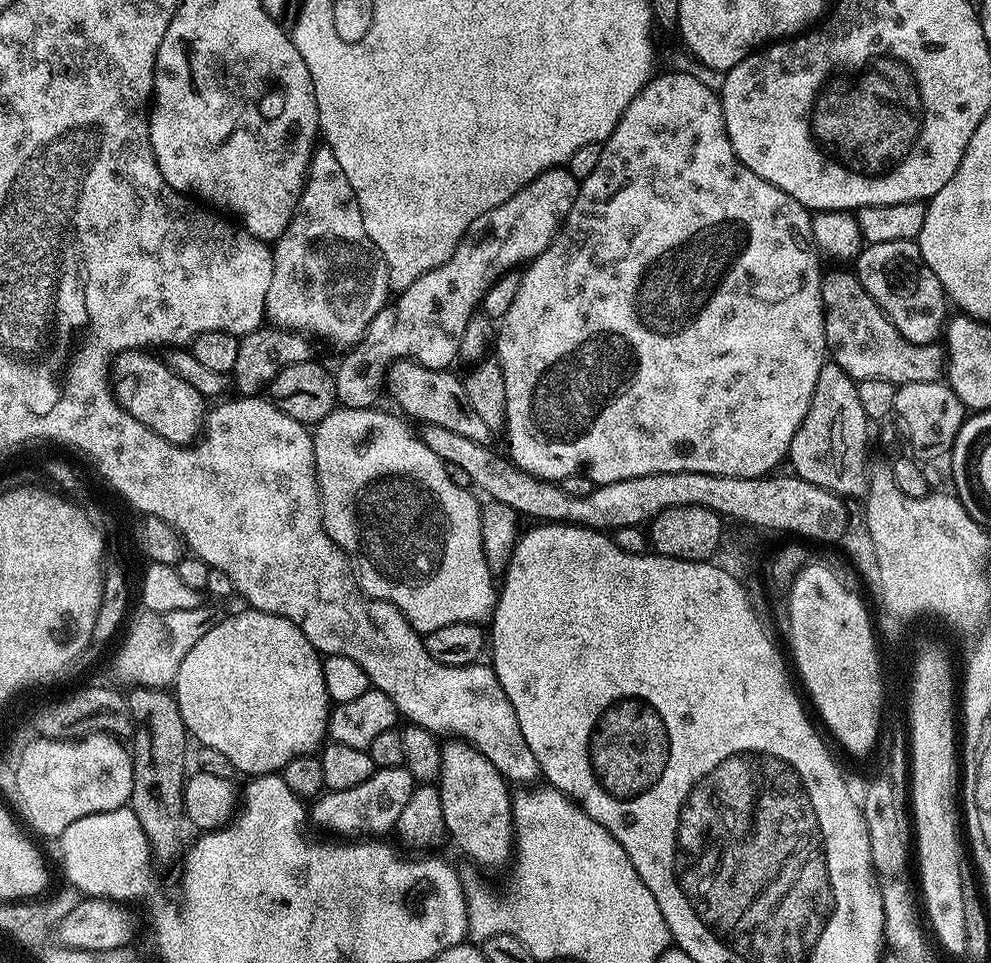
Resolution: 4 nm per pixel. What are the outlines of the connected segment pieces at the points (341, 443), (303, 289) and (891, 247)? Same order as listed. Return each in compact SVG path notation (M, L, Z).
M337 407L312 432L314 462L316 463L316 480L320 484L320 509L324 511L324 529L326 534L345 552L352 562L356 580L360 589L372 600L390 602L410 622L415 632L427 634L438 630L438 626L450 626L450 622L484 622L492 615L498 595L497 585L492 585L494 573L488 566L488 559L482 544L482 504L476 501L475 491L456 486L447 474L447 464L430 450L423 438L412 433L413 425L401 418L395 411L379 412L379 407L341 408Z
M327 146L317 147L312 154L300 201L286 226L286 230L274 242L272 261L274 262L274 274L270 278L270 290L266 290L266 316L275 327L293 328L295 332L303 332L314 338L322 336L328 340L337 340L340 344L352 346L363 336L364 331L370 326L370 322L374 322L374 314L378 314L378 310L382 310L384 305L389 303L388 267L378 250L378 246L374 246L374 242L370 242L370 234L366 234L366 226L362 226L362 210L358 210L358 198L354 194L354 186L350 186L350 178L346 178L346 173L342 171L342 165L338 163L338 158L334 158L334 150Z
M916 240L878 242L861 247L859 256L854 260L854 271L866 294L878 302L892 325L907 340L915 344L931 344L941 339L950 301L944 295L942 282L938 282L938 274L926 266L926 258L922 258Z

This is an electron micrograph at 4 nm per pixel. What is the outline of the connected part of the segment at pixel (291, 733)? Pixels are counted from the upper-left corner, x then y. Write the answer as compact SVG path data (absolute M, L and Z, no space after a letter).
M243 611L237 616L225 615L182 658L174 695L182 722L197 745L218 750L235 771L245 772L245 777L270 776L283 773L290 758L315 753L325 743L330 701L322 679L324 661L294 622L269 612Z

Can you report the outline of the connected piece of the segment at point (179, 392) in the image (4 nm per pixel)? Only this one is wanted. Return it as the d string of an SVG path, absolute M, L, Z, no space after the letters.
M144 350L122 352L116 357L110 379L116 401L142 426L154 430L166 442L191 445L201 435L206 419L206 398L186 382L167 363L155 360L155 355Z

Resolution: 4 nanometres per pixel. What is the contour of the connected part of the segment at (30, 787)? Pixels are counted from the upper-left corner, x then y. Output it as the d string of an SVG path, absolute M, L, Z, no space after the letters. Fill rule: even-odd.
M94 734L79 740L49 740L47 738L35 738L22 750L20 750L18 762L18 785L21 807L19 815L28 819L27 827L37 837L52 836L59 838L78 818L86 818L90 814L102 814L110 810L118 810L125 807L132 799L132 754L127 747L123 748L115 737L106 734Z

